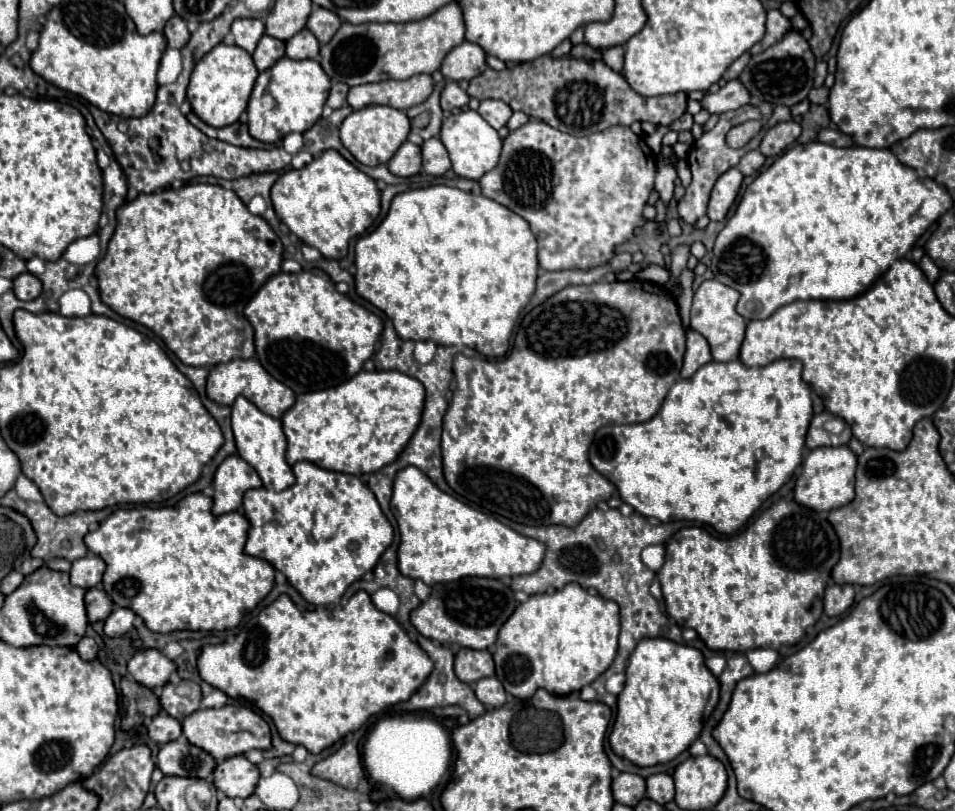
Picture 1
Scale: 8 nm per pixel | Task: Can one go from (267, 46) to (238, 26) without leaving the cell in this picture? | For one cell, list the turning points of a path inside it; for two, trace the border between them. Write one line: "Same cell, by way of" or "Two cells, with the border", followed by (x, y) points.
Two cells, with the border (252, 54), (254, 54), (254, 51), (256, 50), (258, 41), (260, 41), (260, 39), (265, 34)

